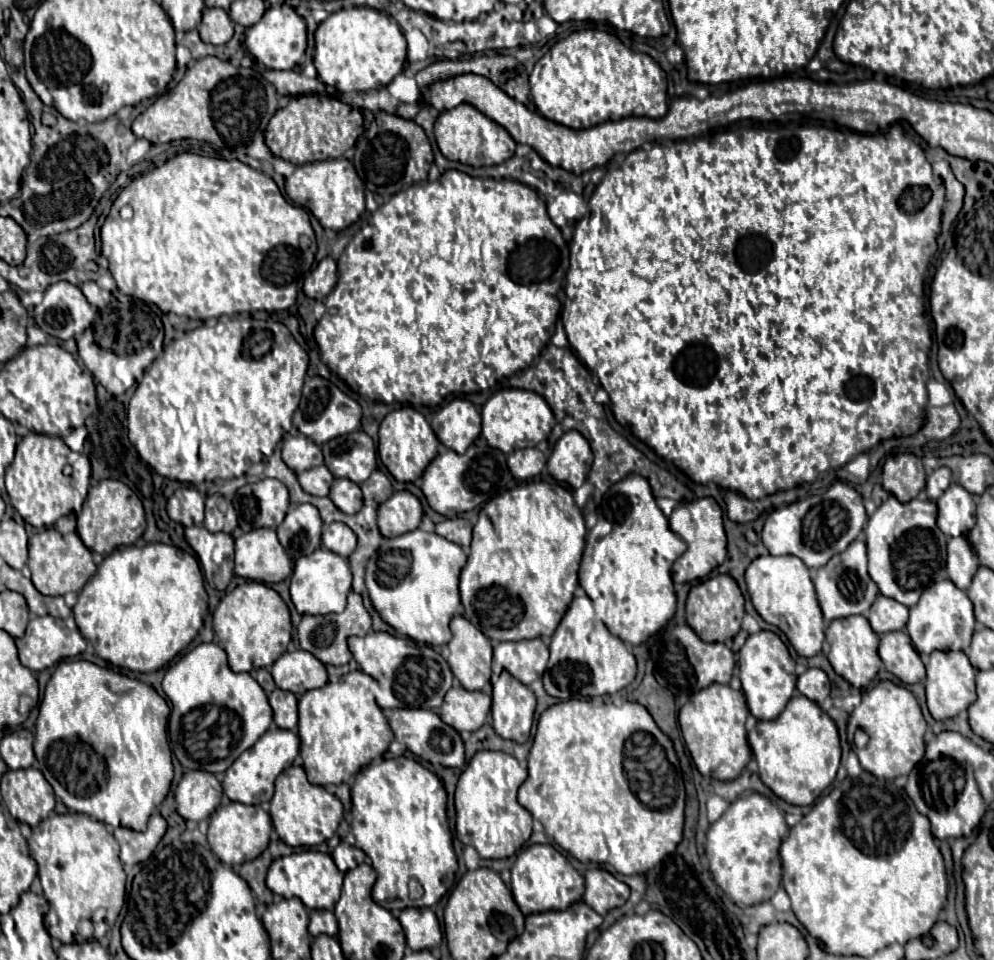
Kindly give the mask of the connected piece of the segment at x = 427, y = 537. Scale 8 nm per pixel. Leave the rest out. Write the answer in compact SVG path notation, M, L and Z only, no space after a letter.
M413 530L397 538L383 538L365 574L371 604L395 632L429 646L447 644L451 640L449 622L462 613L459 576L465 562L461 546L435 532Z

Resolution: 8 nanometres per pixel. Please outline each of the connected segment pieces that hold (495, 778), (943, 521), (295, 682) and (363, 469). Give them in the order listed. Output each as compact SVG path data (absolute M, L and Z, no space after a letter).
M479 750L459 776L455 790L455 836L465 846L473 846L481 858L513 856L529 840L533 818L517 802L517 790L525 778L527 770L521 768L515 756L493 750Z
M953 482L937 500L937 526L945 536L965 536L975 526L975 498Z
M294 649L293 651L287 650L271 666L275 684L281 690L289 690L297 696L305 694L307 690L325 686L327 684L325 664L319 662L313 654L309 654L305 650Z
M363 430L329 440L321 448L325 456L325 466L329 466L329 470L337 478L349 478L361 484L377 468L375 444L371 436Z

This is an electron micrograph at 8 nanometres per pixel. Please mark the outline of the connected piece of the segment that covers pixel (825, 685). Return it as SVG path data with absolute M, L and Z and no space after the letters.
M807 668L797 678L797 690L817 704L823 704L823 700L829 696L829 688L829 678L821 668Z

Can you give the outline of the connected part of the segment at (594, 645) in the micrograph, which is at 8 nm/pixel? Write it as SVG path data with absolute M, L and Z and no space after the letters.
M575 596L561 624L557 626L551 640L551 658L543 684L547 694L569 700L569 698L593 698L613 694L635 679L635 656L631 650L613 636L603 622L597 620L593 602L587 596Z

